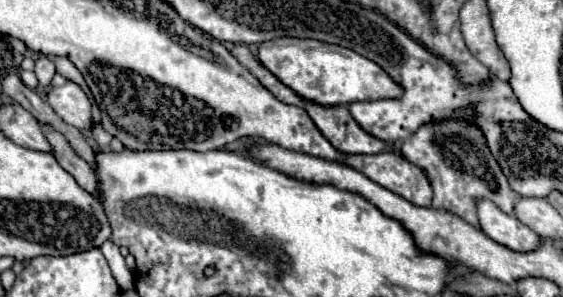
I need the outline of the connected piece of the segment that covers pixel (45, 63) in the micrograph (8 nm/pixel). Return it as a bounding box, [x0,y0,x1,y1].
[34,55,56,87]

